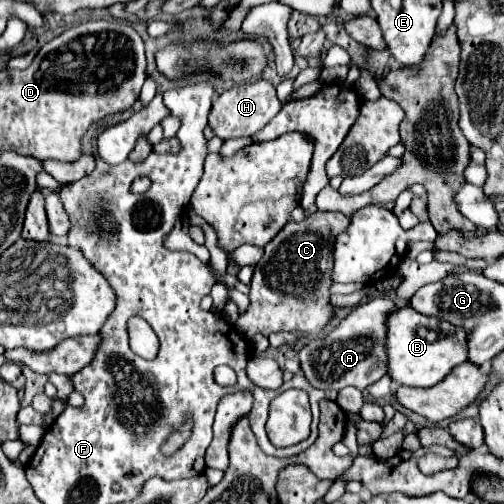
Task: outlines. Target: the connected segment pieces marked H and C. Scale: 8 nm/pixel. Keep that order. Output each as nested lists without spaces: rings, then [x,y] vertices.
[[[257,79],[255,83],[237,85],[219,95],[213,101],[213,109],[209,113],[209,125],[215,129],[215,135],[221,139],[233,139],[233,137],[251,137],[255,131],[263,129],[265,123],[269,123],[281,109],[281,103],[275,95],[275,87],[269,81]]]
[[[319,213],[303,219],[301,223],[289,221],[267,245],[265,253],[255,265],[253,281],[251,281],[251,307],[245,315],[241,315],[235,323],[237,331],[251,339],[253,335],[271,335],[277,331],[303,331],[317,335],[323,331],[329,321],[337,315],[339,307],[331,303],[331,271],[333,271],[333,243],[335,237],[347,231],[347,223],[351,219],[343,213],[333,213],[323,217],[319,223]]]

